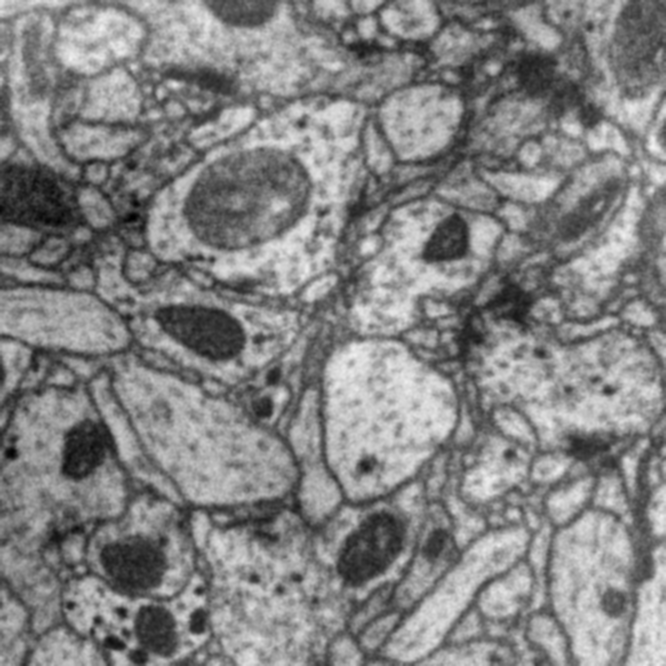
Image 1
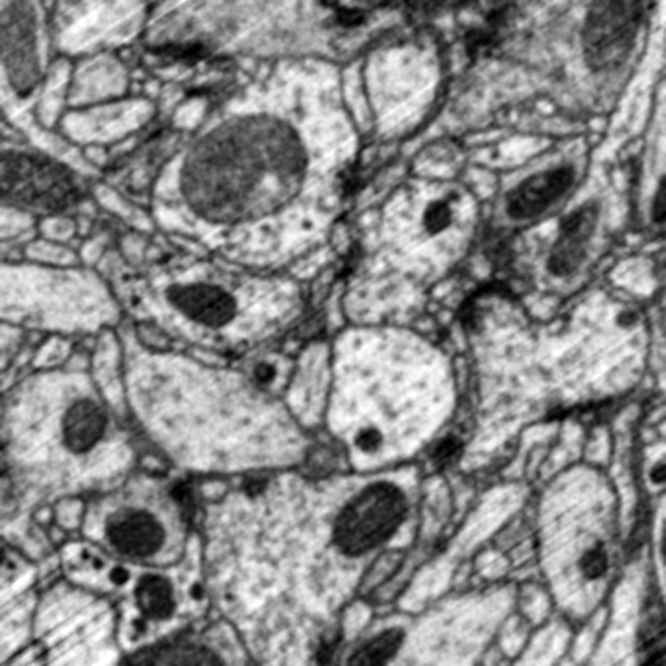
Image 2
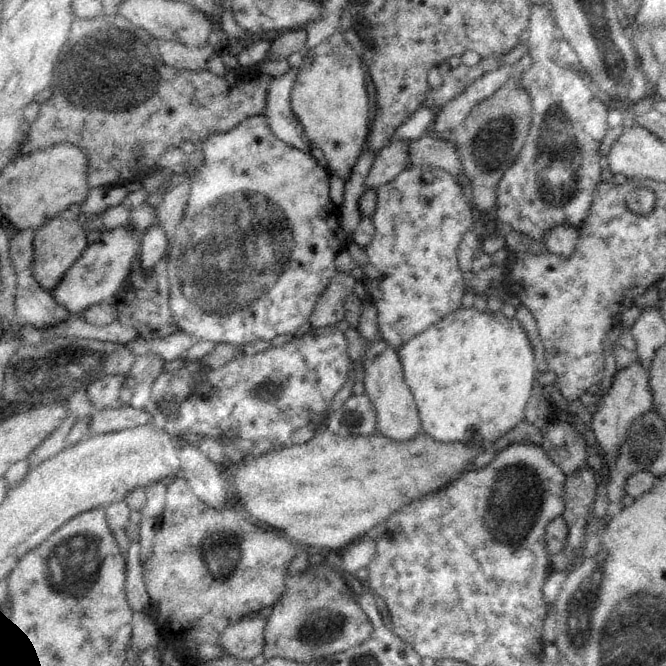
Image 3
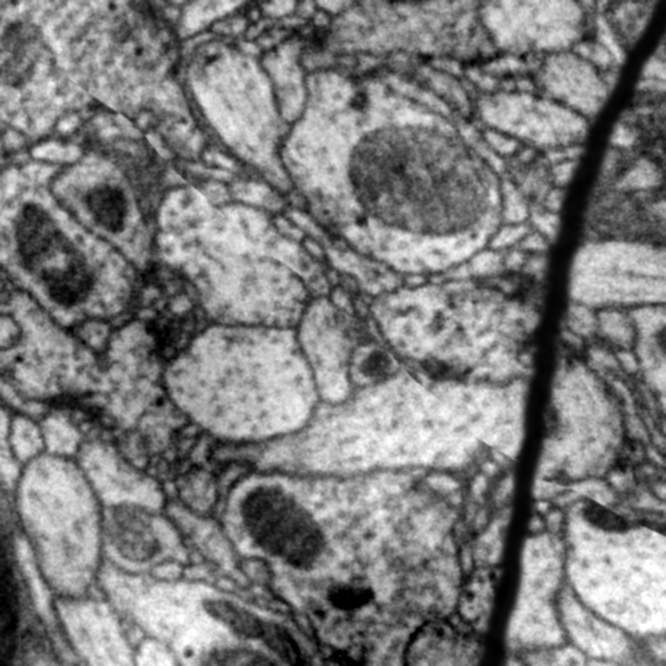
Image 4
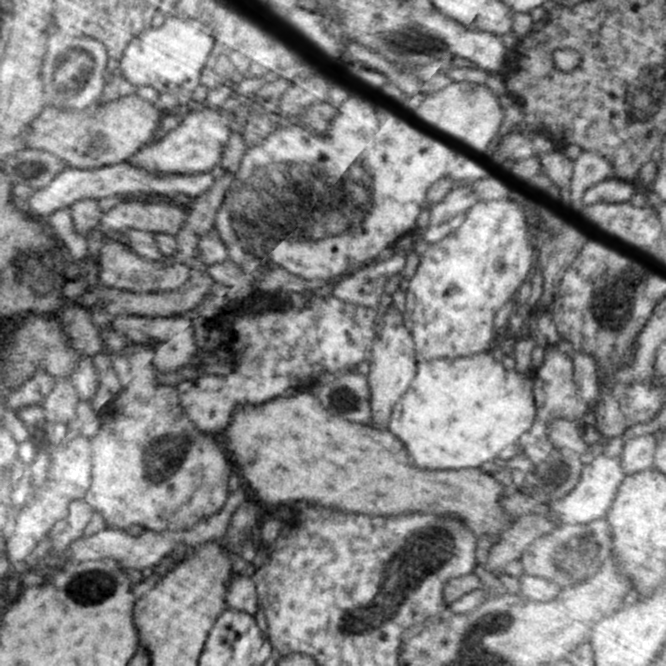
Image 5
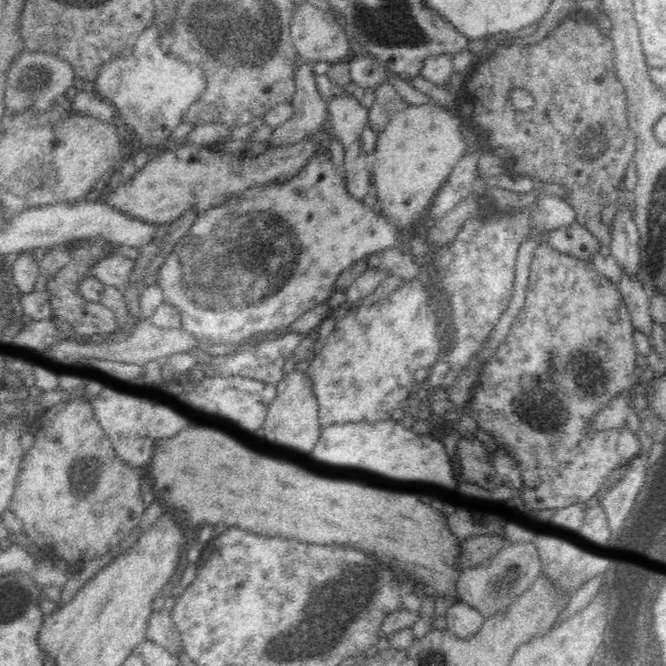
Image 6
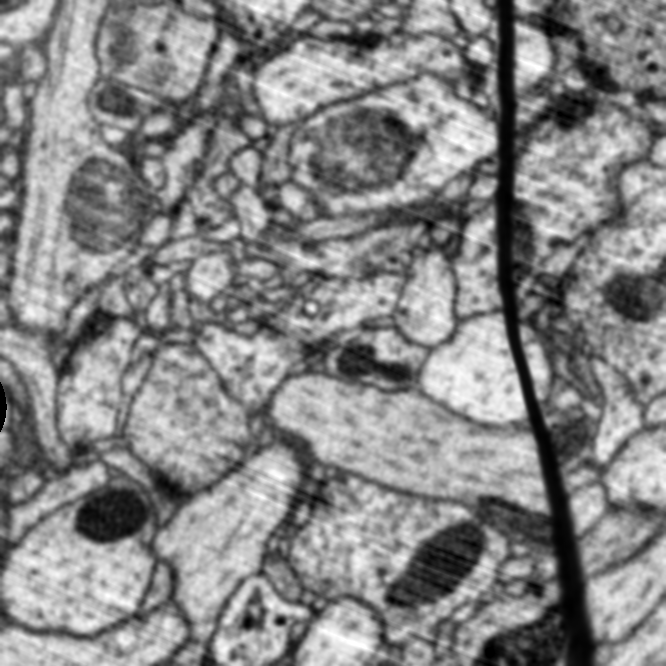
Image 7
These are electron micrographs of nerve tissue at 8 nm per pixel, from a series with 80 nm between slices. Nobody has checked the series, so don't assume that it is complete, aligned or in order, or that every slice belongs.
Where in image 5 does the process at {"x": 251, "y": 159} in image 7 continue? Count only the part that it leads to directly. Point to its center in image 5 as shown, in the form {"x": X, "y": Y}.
{"x": 137, "y": 214}

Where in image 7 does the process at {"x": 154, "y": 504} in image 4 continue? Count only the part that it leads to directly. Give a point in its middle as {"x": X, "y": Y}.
{"x": 622, "y": 417}

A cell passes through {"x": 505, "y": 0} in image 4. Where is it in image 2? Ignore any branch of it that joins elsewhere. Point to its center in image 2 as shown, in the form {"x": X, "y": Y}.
{"x": 87, "y": 21}

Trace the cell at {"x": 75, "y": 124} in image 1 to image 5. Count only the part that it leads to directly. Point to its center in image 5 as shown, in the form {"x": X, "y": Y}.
{"x": 196, "y": 145}

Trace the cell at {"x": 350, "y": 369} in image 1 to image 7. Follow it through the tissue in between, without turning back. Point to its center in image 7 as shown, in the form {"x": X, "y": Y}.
{"x": 499, "y": 368}

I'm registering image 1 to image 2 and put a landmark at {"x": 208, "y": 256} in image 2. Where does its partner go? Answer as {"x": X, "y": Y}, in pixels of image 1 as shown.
{"x": 212, "y": 283}

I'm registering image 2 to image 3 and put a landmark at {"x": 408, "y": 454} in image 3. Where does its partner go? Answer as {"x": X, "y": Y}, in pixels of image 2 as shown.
{"x": 304, "y": 428}

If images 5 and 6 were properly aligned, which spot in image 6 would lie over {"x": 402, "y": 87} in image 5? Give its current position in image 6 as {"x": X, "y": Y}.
{"x": 387, "y": 81}

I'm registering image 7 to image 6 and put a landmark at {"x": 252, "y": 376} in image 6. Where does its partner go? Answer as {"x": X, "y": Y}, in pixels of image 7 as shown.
{"x": 378, "y": 266}

